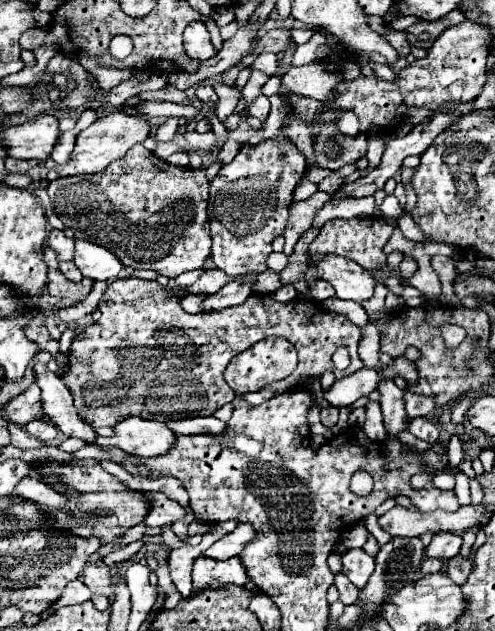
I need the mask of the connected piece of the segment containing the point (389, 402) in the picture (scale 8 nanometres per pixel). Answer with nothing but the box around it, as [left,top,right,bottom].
[378,381,408,437]

